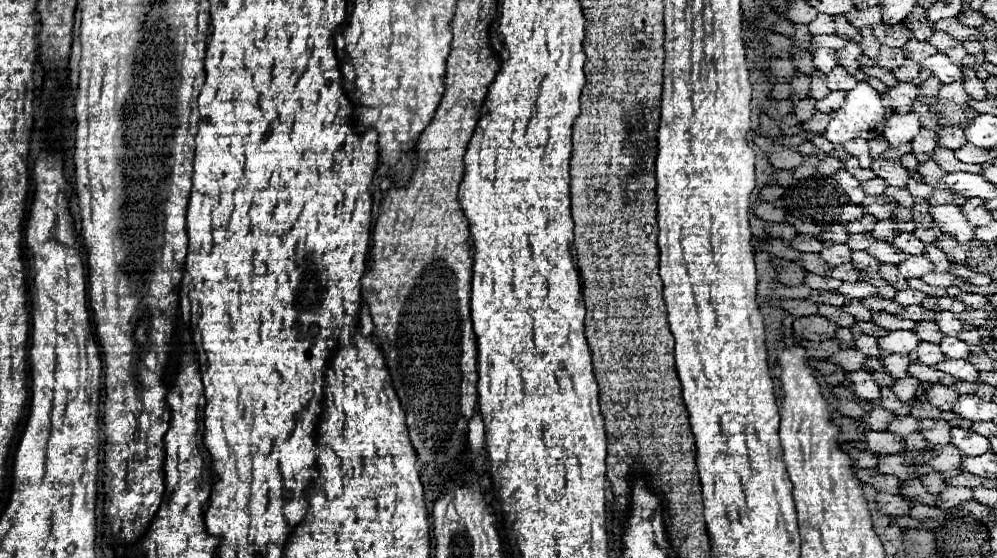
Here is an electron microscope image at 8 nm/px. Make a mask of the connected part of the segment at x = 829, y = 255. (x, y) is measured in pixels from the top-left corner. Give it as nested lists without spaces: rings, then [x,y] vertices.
[[[832,243],[832,245],[826,245],[818,255],[828,263],[828,265],[840,265],[840,263],[848,263],[850,261],[850,249],[848,245],[838,245],[838,243]]]

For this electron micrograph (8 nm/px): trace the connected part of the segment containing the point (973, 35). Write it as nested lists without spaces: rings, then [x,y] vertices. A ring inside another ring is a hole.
[[[944,19],[944,21],[938,21],[938,23],[934,23],[934,31],[944,31],[944,33],[948,33],[952,39],[956,39],[956,41],[980,39],[980,31],[978,31],[978,29],[964,27],[958,19]]]

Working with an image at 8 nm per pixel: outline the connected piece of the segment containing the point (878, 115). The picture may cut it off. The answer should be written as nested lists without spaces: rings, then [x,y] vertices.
[[[858,83],[846,93],[846,101],[830,117],[830,123],[824,131],[824,137],[834,145],[844,145],[850,139],[874,139],[884,131],[884,119],[892,111],[882,107],[878,91],[868,83]]]

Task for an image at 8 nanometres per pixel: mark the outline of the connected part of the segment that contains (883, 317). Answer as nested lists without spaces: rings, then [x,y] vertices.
[[[880,311],[880,313],[872,313],[872,323],[876,323],[878,327],[886,329],[886,331],[912,331],[916,327],[914,321],[910,319],[898,319],[896,315],[890,315],[886,311]]]

